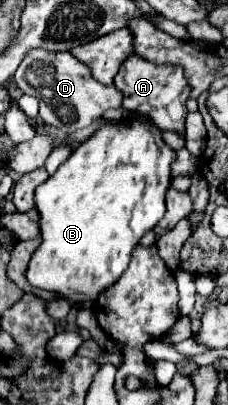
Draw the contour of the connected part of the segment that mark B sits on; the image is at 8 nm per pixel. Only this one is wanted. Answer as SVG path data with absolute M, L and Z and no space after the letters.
M133 117L121 125L105 125L89 141L81 143L35 191L41 245L35 249L27 265L27 281L33 287L57 293L61 299L75 305L93 303L101 291L125 273L139 239L153 229L159 219L163 219L173 159L175 151L163 143L159 129L147 117Z

